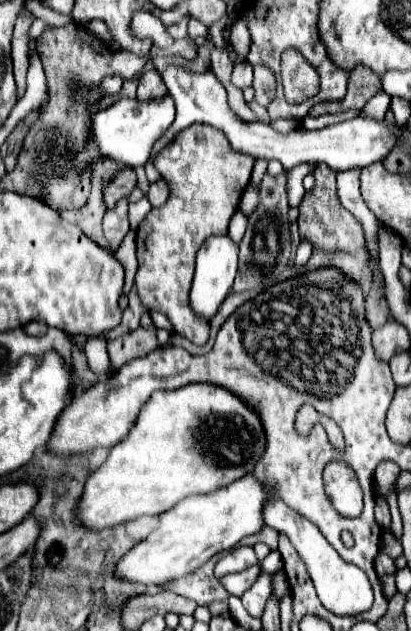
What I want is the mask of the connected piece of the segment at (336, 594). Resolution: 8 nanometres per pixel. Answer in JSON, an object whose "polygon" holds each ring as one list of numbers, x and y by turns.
{"polygon":[[274,497,264,505,264,523,290,537,294,549,298,551,308,569,318,599,326,609,330,609,336,615,354,615,371,608,374,597,367,575,354,564,345,562,312,521,302,519,302,515,298,515,296,511,286,507,278,497]]}

